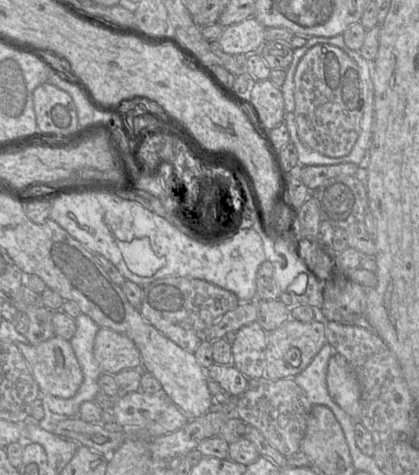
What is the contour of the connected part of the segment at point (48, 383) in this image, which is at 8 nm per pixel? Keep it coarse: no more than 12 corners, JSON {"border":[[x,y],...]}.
{"border":[[69,340],[15,342],[40,391],[73,397],[83,373]]}

